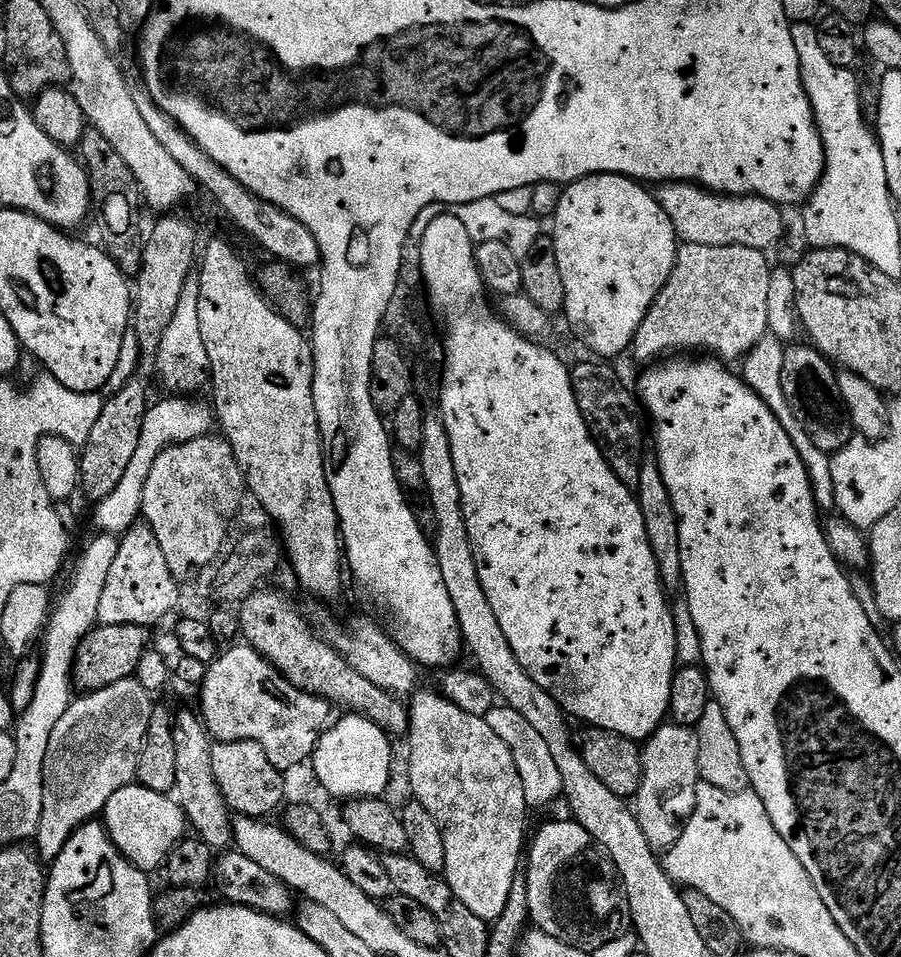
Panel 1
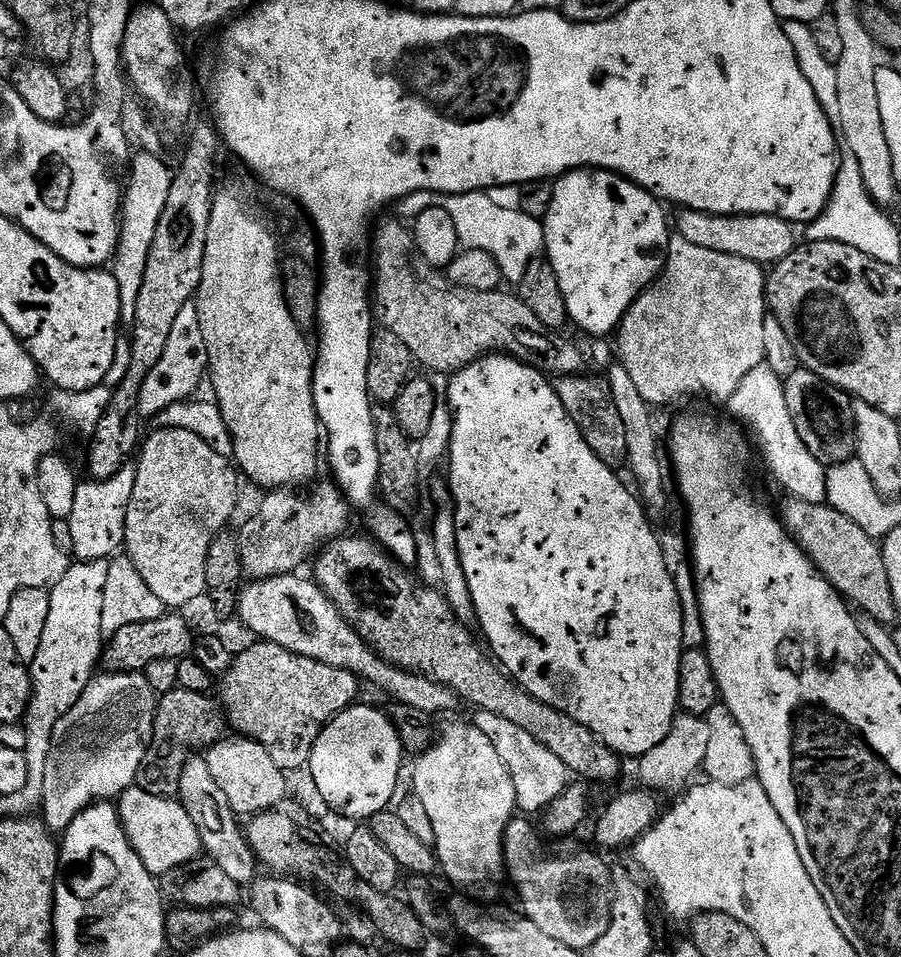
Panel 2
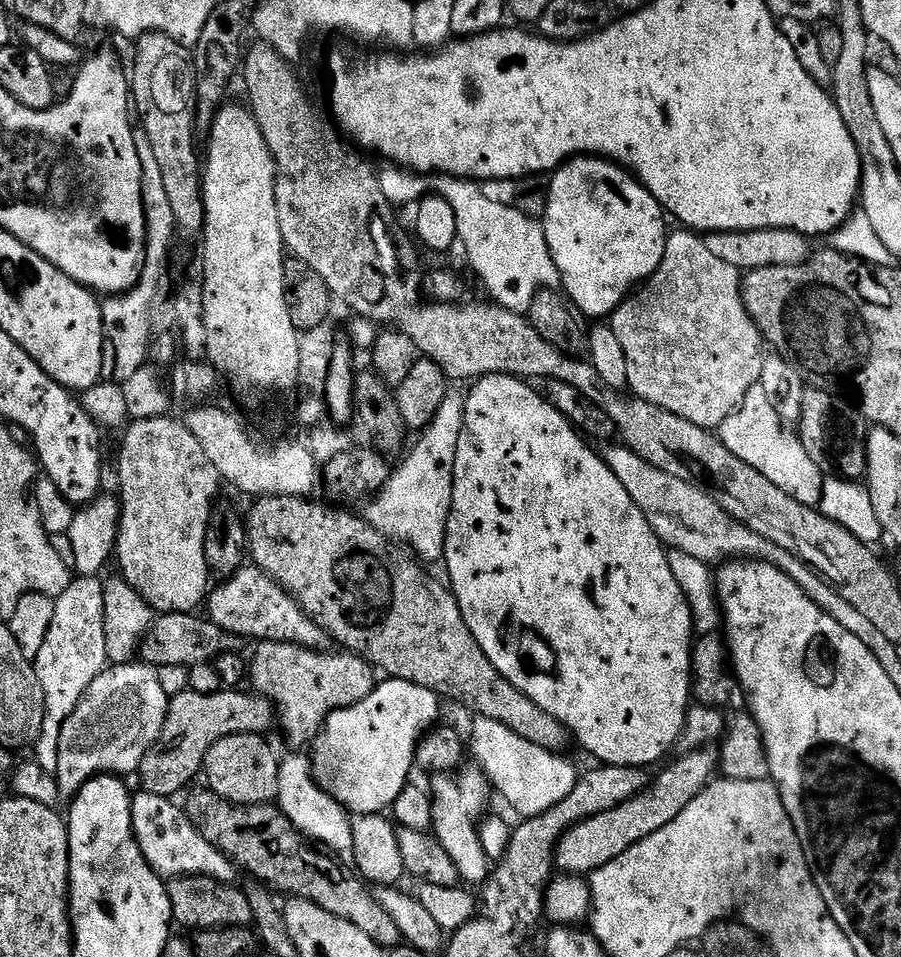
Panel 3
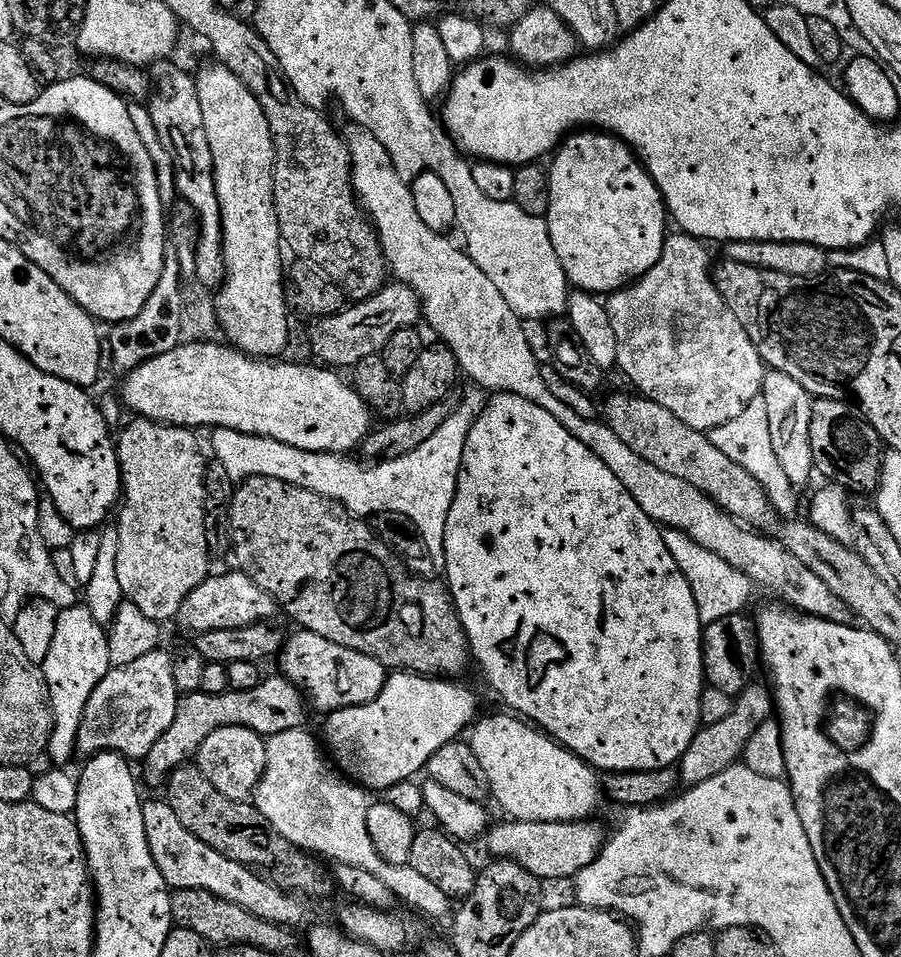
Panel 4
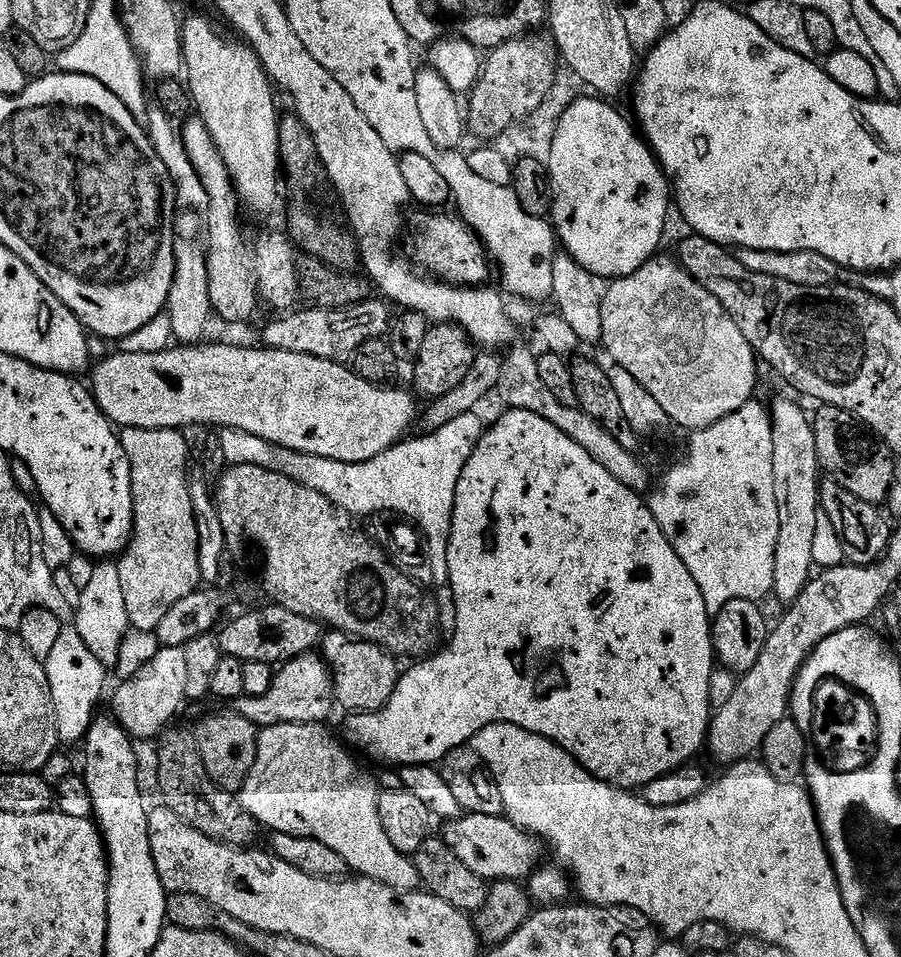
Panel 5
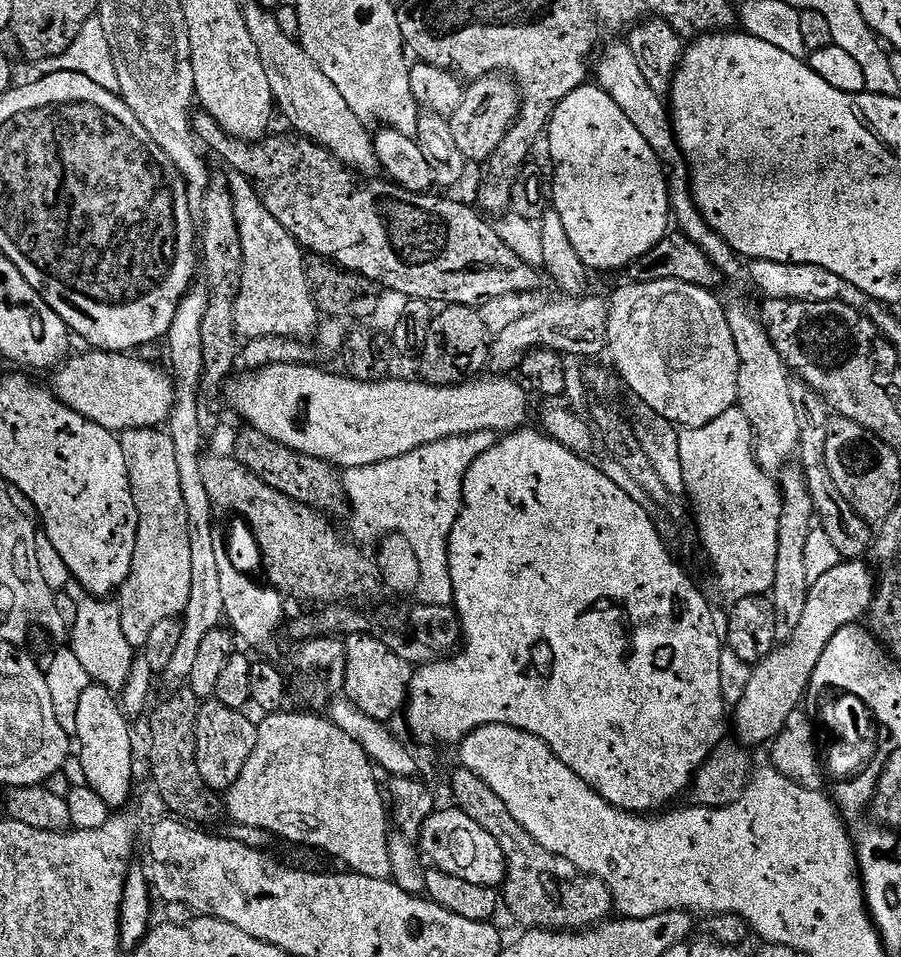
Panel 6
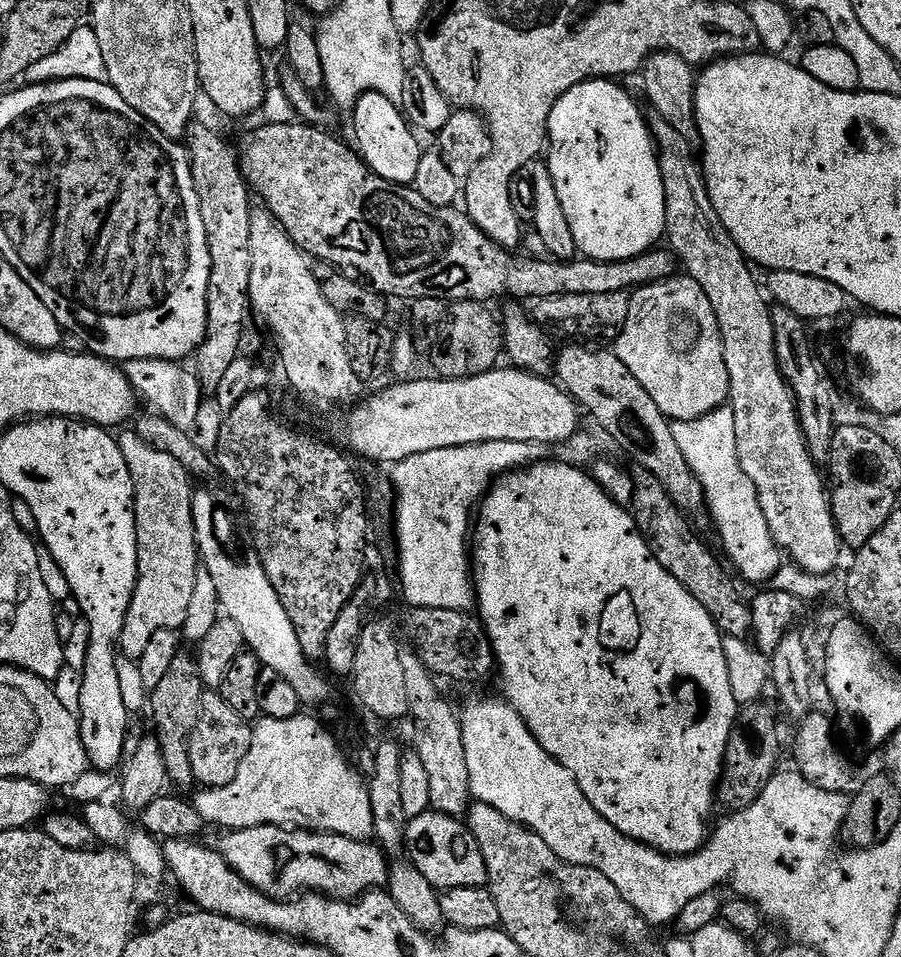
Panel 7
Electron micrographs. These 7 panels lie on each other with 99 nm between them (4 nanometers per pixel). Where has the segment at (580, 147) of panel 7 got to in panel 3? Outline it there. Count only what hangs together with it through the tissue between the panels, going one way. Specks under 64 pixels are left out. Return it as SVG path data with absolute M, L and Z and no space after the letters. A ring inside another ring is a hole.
M598 156L575 157L551 173L550 198L542 223L546 246L550 246L552 261L560 275L563 295L581 317L600 316L596 318L611 317L633 289L656 273L662 254L666 254L670 231L664 209L639 180L628 169Z

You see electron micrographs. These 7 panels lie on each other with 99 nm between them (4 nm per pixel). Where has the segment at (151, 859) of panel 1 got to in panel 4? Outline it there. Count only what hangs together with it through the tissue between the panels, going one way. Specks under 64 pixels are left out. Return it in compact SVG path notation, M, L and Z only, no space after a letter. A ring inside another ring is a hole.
M149 799L144 805L142 822L146 826L146 842L150 842L150 854L154 854L154 862L169 889L206 890L226 902L234 902L234 906L242 906L242 910L250 910L250 914L258 914L258 918L272 924L297 926L303 922L303 899L277 888L271 879L247 868L245 864L230 862L230 858L218 854L218 850L210 850L202 838L194 838L194 834L178 822L178 814L174 814L167 799Z

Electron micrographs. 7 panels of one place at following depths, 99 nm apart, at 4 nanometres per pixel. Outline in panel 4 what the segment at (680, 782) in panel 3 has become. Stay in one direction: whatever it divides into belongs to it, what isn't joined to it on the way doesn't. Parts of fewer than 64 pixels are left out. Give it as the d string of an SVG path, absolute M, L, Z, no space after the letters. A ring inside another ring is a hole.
M749 683L748 687L735 697L732 712L726 714L726 718L722 718L722 722L704 724L696 733L690 750L686 750L686 754L678 765L681 781L688 788L697 788L702 782L710 782L710 778L722 774L729 766L737 763L743 757L746 742L750 742L754 730L758 730L758 726L762 726L767 720L773 719L773 693L765 685L764 689L762 685L756 683ZM595 819L577 822L526 822L517 820L489 827L486 833L488 848L496 858L511 858L530 870L541 882L548 880L571 881L586 866L590 866L604 849L606 832L596 825Z

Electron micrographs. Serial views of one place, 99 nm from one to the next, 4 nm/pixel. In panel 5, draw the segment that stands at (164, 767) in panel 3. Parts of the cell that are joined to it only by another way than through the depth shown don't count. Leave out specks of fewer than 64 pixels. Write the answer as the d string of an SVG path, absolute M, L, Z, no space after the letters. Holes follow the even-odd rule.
M309 654L279 665L270 690L262 698L244 696L235 701L234 712L263 730L275 724L324 724L335 704L336 690L329 665L319 655Z

